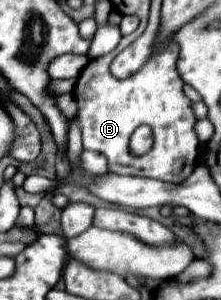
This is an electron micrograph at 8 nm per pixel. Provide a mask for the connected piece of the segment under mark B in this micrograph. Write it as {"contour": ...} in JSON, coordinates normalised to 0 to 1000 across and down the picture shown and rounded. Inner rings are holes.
{"contour":[[[751,143],[751,157],[688,190],[615,250],[579,263],[516,263],[498,243],[498,210],[534,170],[507,170],[452,197],[407,203],[407,217],[353,257],[335,290],[335,330],[353,343],[344,397],[371,430],[371,477],[398,503],[443,503],[480,517],[489,563],[543,583],[697,590],[769,610],[824,610],[869,583],[896,457],[878,443],[887,390],[869,377],[869,343],[833,317],[833,270],[796,237],[805,150]],[[679,417],[697,483],[652,517],[588,510],[588,450],[615,423]]]}

